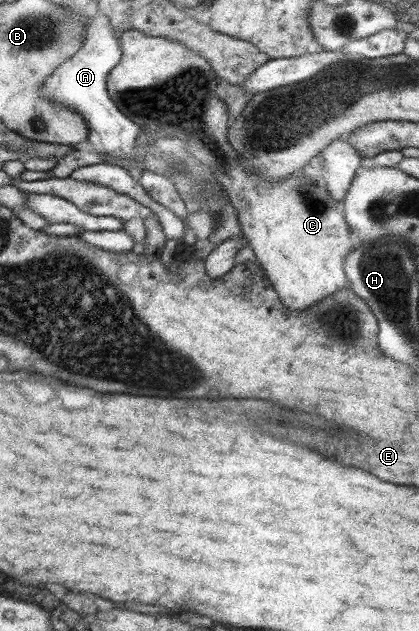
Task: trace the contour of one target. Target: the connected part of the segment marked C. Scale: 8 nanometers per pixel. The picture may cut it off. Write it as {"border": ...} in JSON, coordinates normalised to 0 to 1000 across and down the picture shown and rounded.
{"border":[[[329,48],[294,49],[282,62],[291,87],[253,127],[263,157],[284,177],[332,203],[351,204],[370,197],[391,217],[432,222],[456,250],[508,277],[513,290],[532,300],[544,322],[561,331],[575,371],[592,393],[609,401],[609,410],[635,433],[666,475],[685,488],[716,493],[792,463],[833,456],[816,418],[845,387],[821,347],[816,322],[795,317],[776,298],[728,287],[718,273],[697,273],[671,288],[642,292],[573,258],[570,244],[561,244],[542,225],[542,170],[513,147],[518,119],[473,82],[461,82],[432,67],[351,57]]]}

